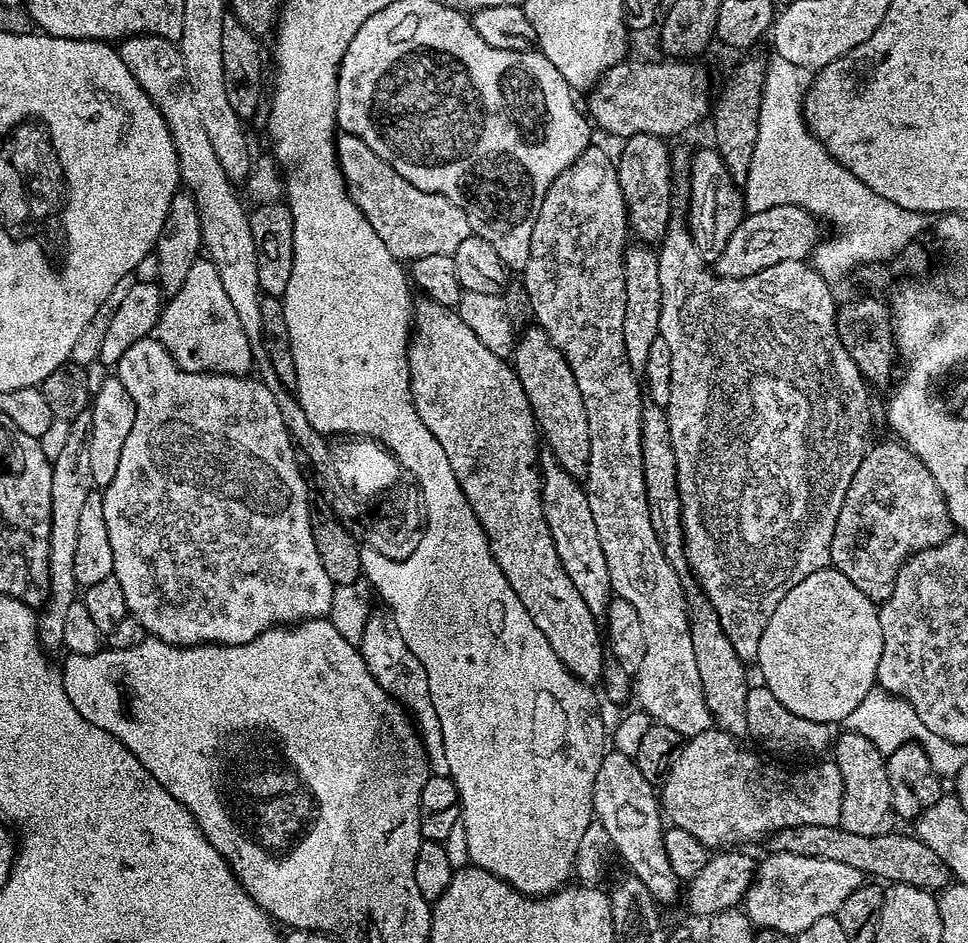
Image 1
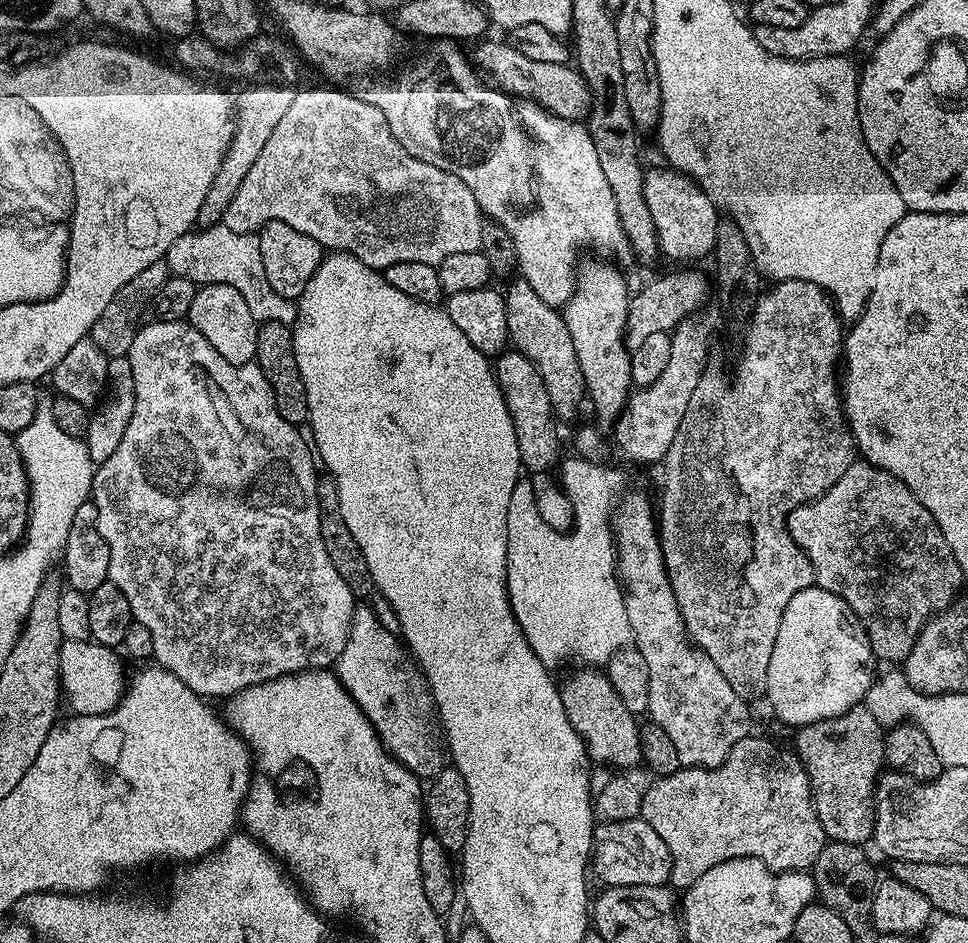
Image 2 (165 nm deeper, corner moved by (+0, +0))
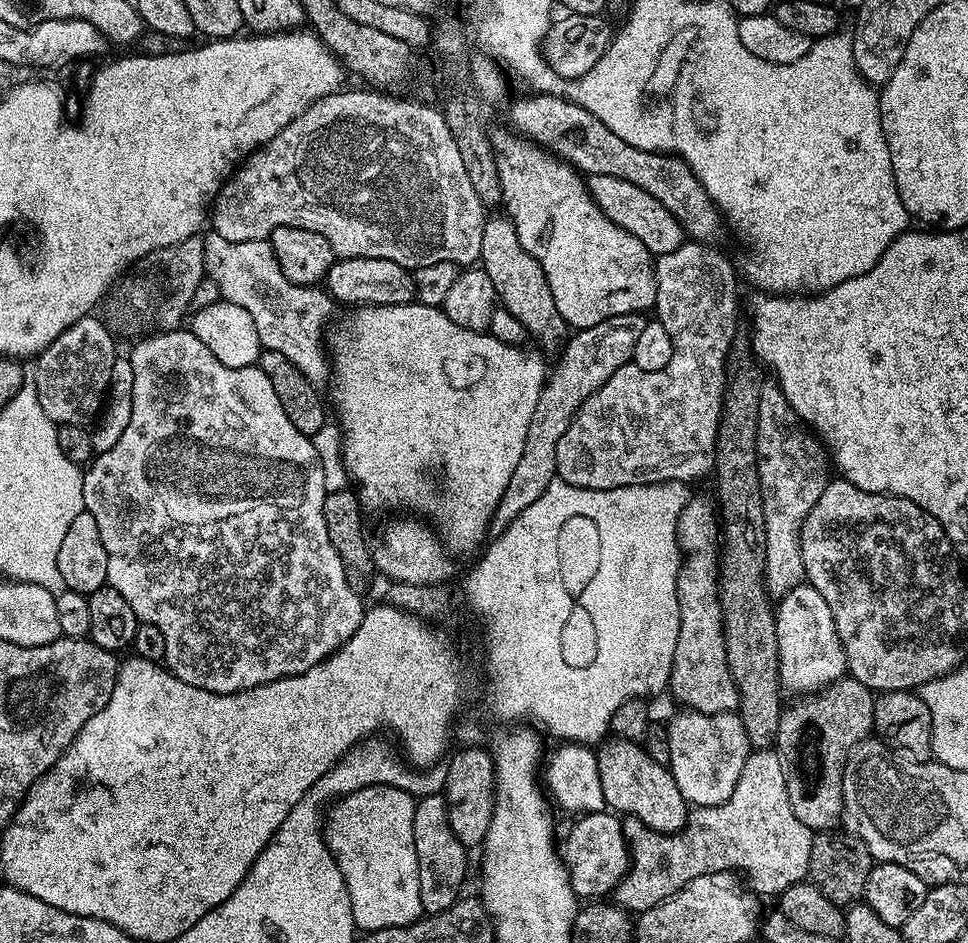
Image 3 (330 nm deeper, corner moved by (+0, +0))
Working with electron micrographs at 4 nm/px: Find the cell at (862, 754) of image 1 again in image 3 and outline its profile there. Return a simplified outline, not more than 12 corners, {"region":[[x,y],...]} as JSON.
{"region":[[851,678],[783,709],[780,756],[794,818],[841,823],[848,753],[874,729]]}

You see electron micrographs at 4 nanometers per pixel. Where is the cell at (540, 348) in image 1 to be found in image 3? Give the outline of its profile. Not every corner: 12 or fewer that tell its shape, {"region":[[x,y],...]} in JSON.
{"region":[[507,215],[485,219],[479,263],[545,353],[565,324]]}

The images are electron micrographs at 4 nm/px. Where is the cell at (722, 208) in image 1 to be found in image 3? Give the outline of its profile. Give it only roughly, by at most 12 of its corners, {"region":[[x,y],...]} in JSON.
{"region":[[589,176],[606,218],[653,257],[686,243],[680,220],[634,182]]}

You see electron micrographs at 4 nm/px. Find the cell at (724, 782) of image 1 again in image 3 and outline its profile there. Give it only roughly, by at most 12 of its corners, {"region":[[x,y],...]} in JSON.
{"region":[[749,751],[734,794],[680,831],[625,819],[614,900],[650,910],[735,870],[761,897],[808,876],[814,832],[784,764]]}

